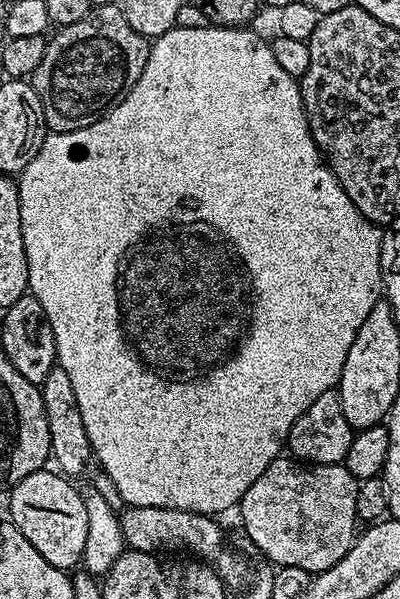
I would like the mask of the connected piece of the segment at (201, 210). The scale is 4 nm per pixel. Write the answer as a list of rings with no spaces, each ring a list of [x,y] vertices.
[[[209,25],[209,26],[206,26],[206,27],[203,27],[203,28],[202,28],[202,29],[182,29],[182,28],[181,28],[181,27],[178,27],[178,26],[174,26],[174,27],[171,27],[171,28],[170,28],[170,30],[169,30],[169,31],[167,31],[167,32],[166,32],[166,33],[162,33],[162,34],[161,34],[161,35],[160,35],[160,36],[159,36],[159,37],[157,37],[157,38],[156,38],[156,40],[155,40],[155,41],[154,41],[154,42],[153,42],[153,43],[152,43],[152,44],[151,44],[151,46],[149,46],[149,48],[148,48],[148,60],[147,60],[147,61],[146,61],[146,69],[145,69],[145,70],[144,70],[144,72],[143,72],[143,73],[142,73],[142,77],[138,77],[138,81],[137,81],[137,82],[136,82],[136,83],[135,83],[135,84],[134,84],[134,86],[133,86],[133,87],[131,87],[131,89],[130,89],[130,90],[128,90],[128,92],[127,92],[127,93],[126,93],[126,94],[125,94],[125,95],[124,95],[124,100],[123,100],[123,101],[122,101],[122,102],[120,102],[120,103],[118,103],[118,104],[116,104],[116,106],[114,106],[114,107],[112,107],[112,108],[111,108],[111,109],[110,109],[110,110],[109,110],[109,111],[107,111],[107,112],[106,112],[106,114],[104,114],[104,116],[102,116],[102,118],[101,118],[101,119],[99,119],[99,120],[98,120],[98,121],[94,121],[94,125],[86,125],[86,129],[78,129],[78,130],[77,130],[77,131],[62,131],[62,132],[59,132],[59,133],[49,133],[49,134],[47,134],[47,135],[45,135],[45,137],[44,137],[44,140],[43,140],[43,141],[42,141],[42,149],[38,149],[38,153],[34,153],[34,161],[30,161],[30,165],[26,165],[26,169],[25,169],[25,170],[24,170],[24,171],[22,171],[22,172],[19,172],[19,175],[18,175],[18,186],[19,186],[19,189],[20,189],[20,208],[21,208],[21,209],[22,209],[22,245],[26,245],[26,265],[27,265],[27,266],[28,266],[28,291],[29,291],[29,292],[30,292],[30,294],[31,294],[31,295],[32,295],[32,296],[33,296],[33,297],[35,297],[35,299],[36,299],[36,300],[37,300],[37,301],[38,301],[38,305],[42,305],[42,309],[46,309],[46,317],[47,317],[47,318],[48,318],[48,320],[49,320],[49,321],[50,321],[50,329],[51,329],[51,330],[52,330],[52,332],[53,332],[53,333],[54,333],[54,345],[55,345],[55,346],[56,346],[56,362],[57,362],[57,364],[58,364],[58,366],[59,366],[59,367],[61,367],[61,368],[62,368],[62,369],[66,369],[66,377],[70,377],[70,381],[71,381],[71,383],[72,383],[72,385],[73,385],[73,388],[74,388],[74,397],[78,397],[78,413],[82,413],[82,425],[86,425],[86,437],[87,437],[87,438],[88,438],[88,440],[89,440],[89,441],[90,441],[90,445],[91,445],[91,446],[92,446],[92,453],[93,453],[93,456],[94,456],[94,459],[95,459],[95,462],[96,462],[96,463],[97,463],[97,464],[98,464],[98,463],[99,463],[99,462],[100,462],[100,467],[101,467],[101,469],[102,469],[102,470],[104,470],[104,471],[105,471],[105,473],[106,473],[106,474],[108,474],[108,479],[109,479],[109,481],[110,481],[110,482],[112,482],[112,483],[113,483],[113,485],[114,485],[114,486],[116,486],[116,491],[117,491],[117,493],[118,493],[118,494],[120,494],[120,495],[121,495],[121,497],[122,497],[122,498],[124,498],[124,499],[125,499],[125,500],[124,500],[124,501],[123,501],[123,502],[124,502],[124,503],[125,503],[125,504],[127,504],[127,506],[129,506],[129,507],[165,507],[165,508],[166,508],[166,509],[182,509],[182,510],[183,510],[183,511],[193,511],[193,512],[194,512],[194,513],[198,513],[198,514],[199,514],[199,515],[211,515],[211,516],[213,516],[213,517],[216,517],[216,516],[219,516],[219,514],[218,514],[218,513],[219,513],[219,511],[228,511],[228,510],[230,510],[230,509],[231,509],[231,507],[232,507],[232,510],[233,510],[233,508],[235,508],[235,507],[236,507],[236,506],[237,506],[237,504],[239,504],[239,502],[240,502],[240,499],[241,499],[241,497],[242,497],[242,496],[244,496],[244,494],[245,494],[245,493],[246,493],[246,489],[250,489],[250,485],[254,485],[254,481],[258,481],[258,477],[262,477],[262,473],[266,473],[266,469],[267,469],[267,468],[268,468],[268,466],[269,466],[269,465],[271,465],[271,463],[273,463],[273,462],[274,462],[274,461],[275,461],[275,459],[279,459],[279,458],[281,458],[281,455],[282,455],[282,452],[283,452],[283,451],[284,451],[284,450],[285,450],[285,447],[286,447],[286,444],[287,444],[287,441],[288,441],[288,434],[289,434],[289,433],[290,433],[290,429],[291,429],[291,428],[292,428],[292,426],[293,426],[293,425],[294,425],[294,421],[298,421],[298,417],[302,417],[302,413],[306,413],[306,409],[310,409],[310,405],[314,405],[314,401],[318,401],[318,397],[322,397],[322,393],[326,393],[326,392],[327,392],[327,391],[330,391],[330,390],[333,390],[333,388],[335,388],[335,387],[336,387],[336,386],[337,386],[337,384],[339,384],[339,382],[340,382],[340,378],[341,378],[341,377],[342,377],[342,365],[346,365],[346,353],[350,353],[350,345],[354,345],[354,337],[358,337],[358,329],[362,329],[362,321],[366,321],[366,317],[367,317],[367,316],[368,316],[368,314],[370,314],[370,309],[374,309],[374,305],[375,305],[375,304],[376,304],[376,303],[378,303],[378,302],[381,302],[381,299],[382,299],[382,284],[381,284],[381,282],[380,282],[380,258],[381,258],[381,257],[382,257],[382,241],[383,241],[383,240],[384,240],[384,236],[383,236],[383,234],[382,234],[382,231],[381,231],[381,228],[380,228],[380,227],[379,227],[379,226],[377,226],[377,224],[374,224],[374,223],[372,223],[372,222],[370,222],[370,220],[369,220],[369,219],[367,219],[367,218],[366,218],[366,217],[362,217],[362,213],[358,213],[358,209],[357,209],[357,208],[356,208],[356,206],[355,206],[355,205],[354,205],[354,201],[350,201],[350,197],[346,197],[346,189],[342,189],[342,185],[341,185],[341,184],[340,184],[340,183],[339,183],[339,181],[338,181],[338,180],[336,180],[336,178],[335,178],[335,177],[334,177],[334,173],[333,173],[333,172],[332,172],[332,171],[331,171],[331,169],[329,169],[329,168],[328,168],[328,164],[327,164],[327,163],[325,163],[325,161],[324,161],[324,156],[323,156],[323,155],[321,155],[321,154],[320,154],[320,151],[319,151],[319,149],[317,149],[317,147],[316,147],[316,142],[315,142],[315,141],[314,141],[314,137],[313,137],[313,136],[312,136],[312,134],[311,134],[311,133],[310,133],[310,129],[309,129],[309,128],[308,128],[308,118],[307,118],[307,117],[306,117],[306,113],[305,113],[305,112],[304,112],[304,106],[303,106],[303,105],[302,105],[302,97],[301,97],[301,96],[300,96],[300,85],[299,85],[299,82],[298,82],[298,80],[296,80],[296,79],[295,79],[295,78],[294,78],[294,77],[290,77],[290,73],[286,73],[286,69],[282,69],[282,65],[278,65],[278,61],[274,61],[274,53],[273,53],[273,52],[272,52],[272,45],[271,45],[271,42],[269,42],[269,40],[268,40],[268,39],[267,39],[267,38],[266,38],[266,39],[265,39],[265,40],[264,40],[264,39],[259,39],[259,37],[258,37],[258,36],[256,36],[256,35],[255,35],[255,33],[254,33],[254,32],[252,32],[252,31],[248,31],[248,30],[252,30],[252,29],[245,29],[245,28],[244,28],[244,27],[243,27],[243,26],[217,26],[217,25]]]

